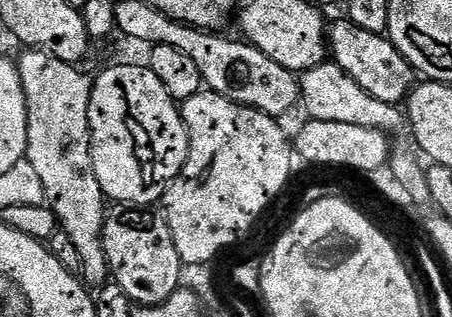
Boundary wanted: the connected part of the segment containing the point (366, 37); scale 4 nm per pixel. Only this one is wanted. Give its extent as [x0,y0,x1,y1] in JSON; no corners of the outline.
[329,19,417,105]

